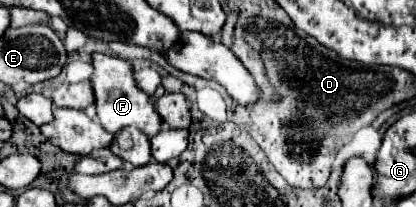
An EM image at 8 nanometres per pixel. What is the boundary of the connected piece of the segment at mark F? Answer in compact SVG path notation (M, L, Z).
M93 55L93 67L95 75L91 79L93 91L95 91L95 105L97 105L97 115L101 119L101 125L105 131L111 135L117 135L125 127L137 127L149 137L157 135L163 129L161 115L157 113L155 105L151 103L151 95L147 95L143 89L137 87L135 77L133 77L133 67L129 61L113 57L113 55Z

